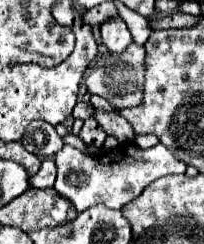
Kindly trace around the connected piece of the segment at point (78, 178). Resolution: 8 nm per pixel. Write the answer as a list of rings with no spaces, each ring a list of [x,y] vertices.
[[[123,143],[123,145],[115,147],[113,151],[103,153],[99,157],[85,155],[79,149],[65,145],[55,155],[55,163],[57,163],[55,189],[59,195],[65,195],[79,213],[97,203],[103,203],[109,209],[121,209],[129,201],[139,197],[143,193],[143,189],[149,183],[153,183],[155,179],[169,175],[169,173],[185,173],[185,169],[187,169],[187,165],[177,161],[171,155],[171,151],[161,143],[157,143],[155,147],[149,147],[149,149],[141,149],[135,143]]]

